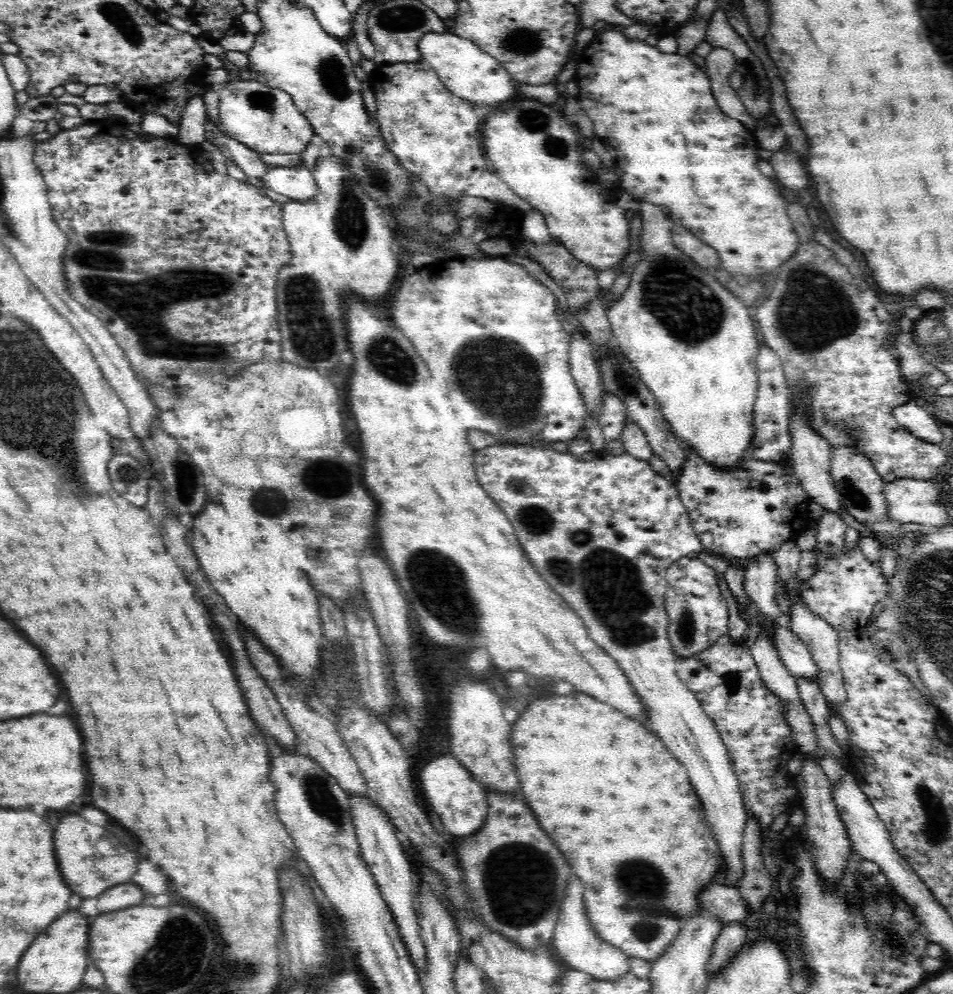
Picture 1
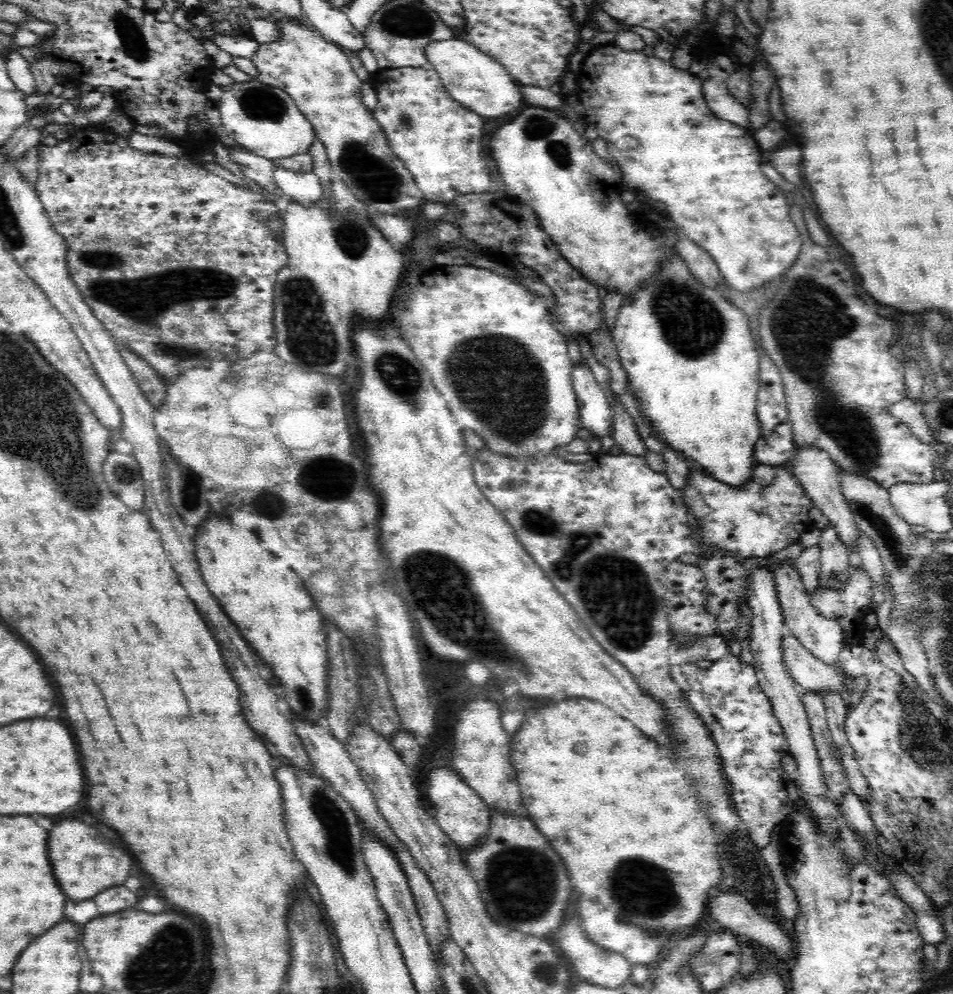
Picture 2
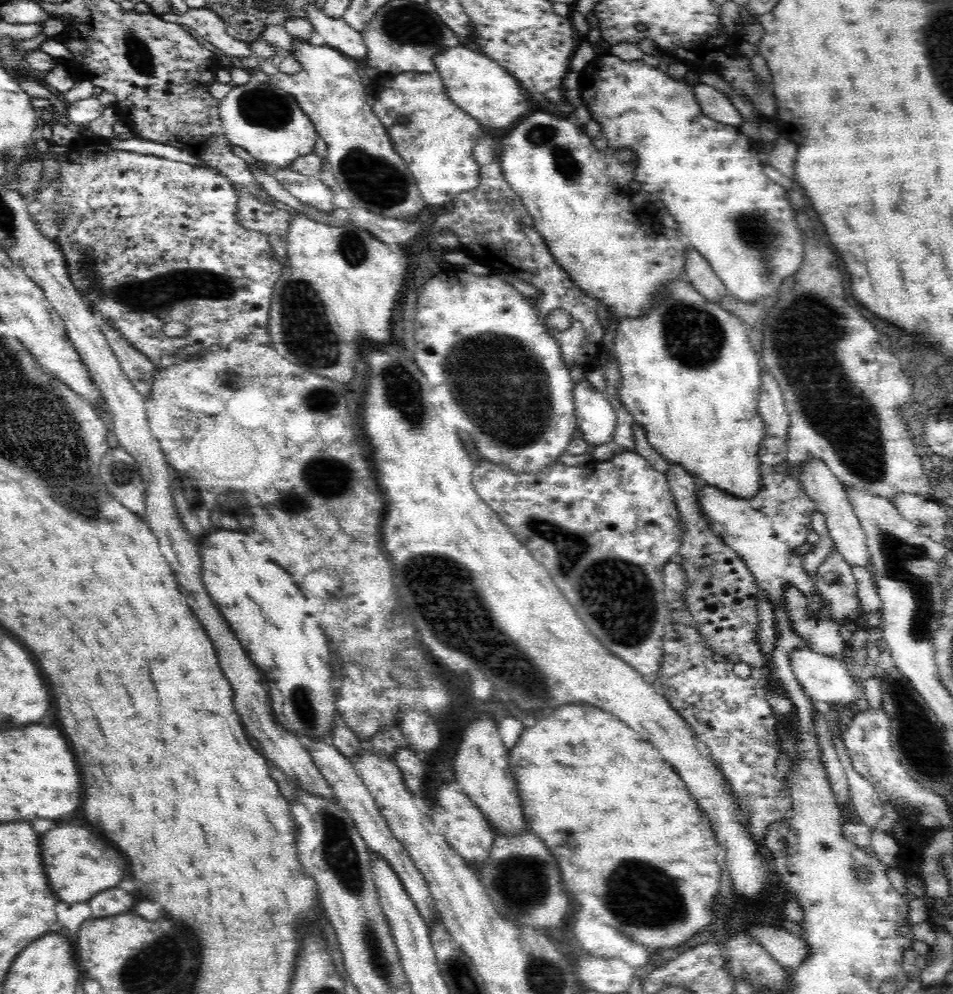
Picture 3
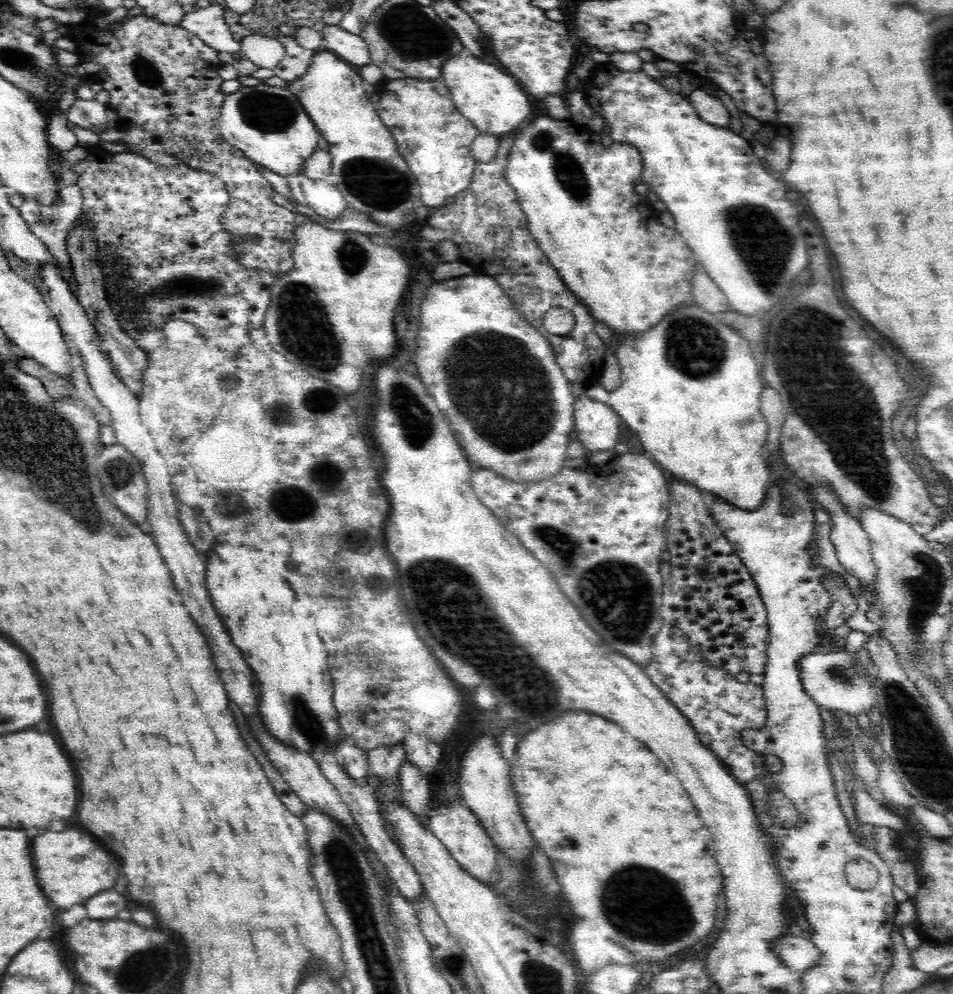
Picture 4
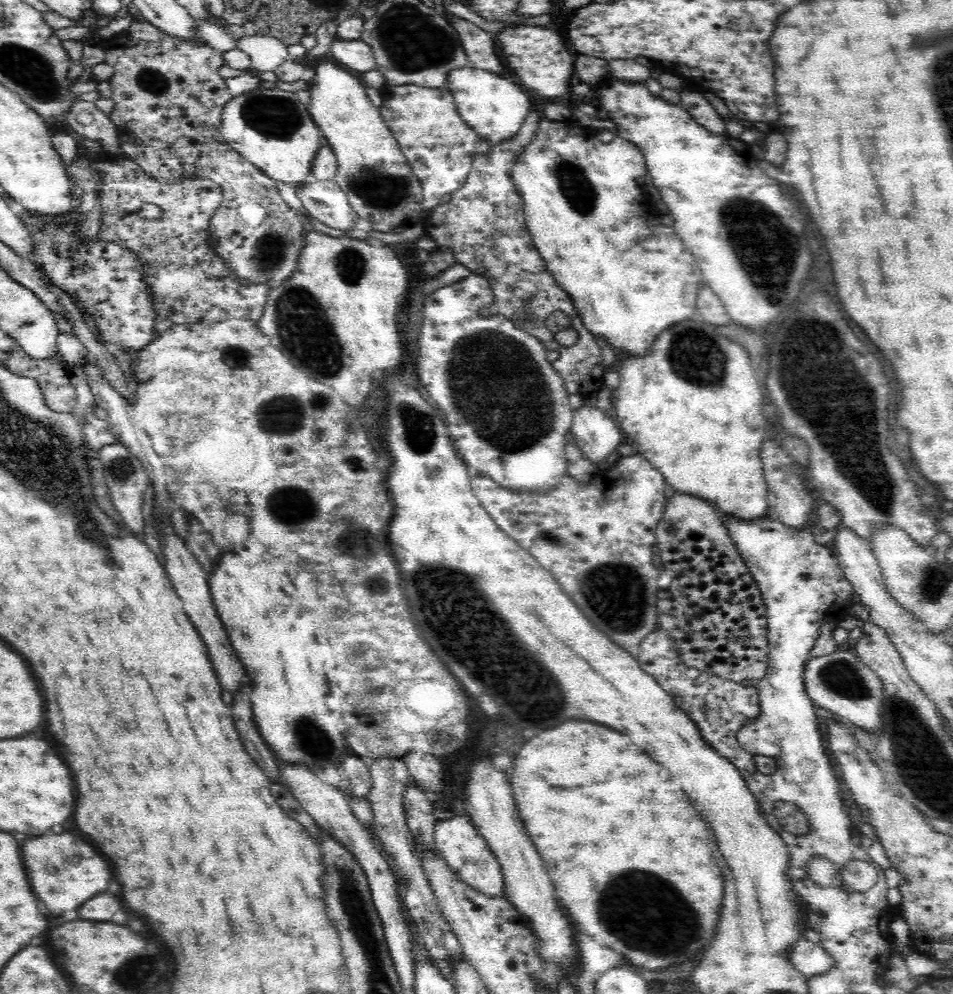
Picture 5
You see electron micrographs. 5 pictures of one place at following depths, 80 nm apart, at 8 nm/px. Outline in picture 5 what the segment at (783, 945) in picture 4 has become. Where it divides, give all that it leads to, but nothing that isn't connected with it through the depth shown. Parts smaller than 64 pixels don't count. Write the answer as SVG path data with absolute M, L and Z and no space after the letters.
M807 938L794 941L787 950L792 966L804 975L811 977L833 969L835 960L818 943Z

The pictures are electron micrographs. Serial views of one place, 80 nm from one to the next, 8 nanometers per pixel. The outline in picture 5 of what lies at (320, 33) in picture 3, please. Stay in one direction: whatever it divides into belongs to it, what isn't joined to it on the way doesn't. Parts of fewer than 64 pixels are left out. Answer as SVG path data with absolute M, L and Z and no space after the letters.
M334 39L330 45L330 54L334 61L361 74L377 68L372 49L362 39L353 41Z

